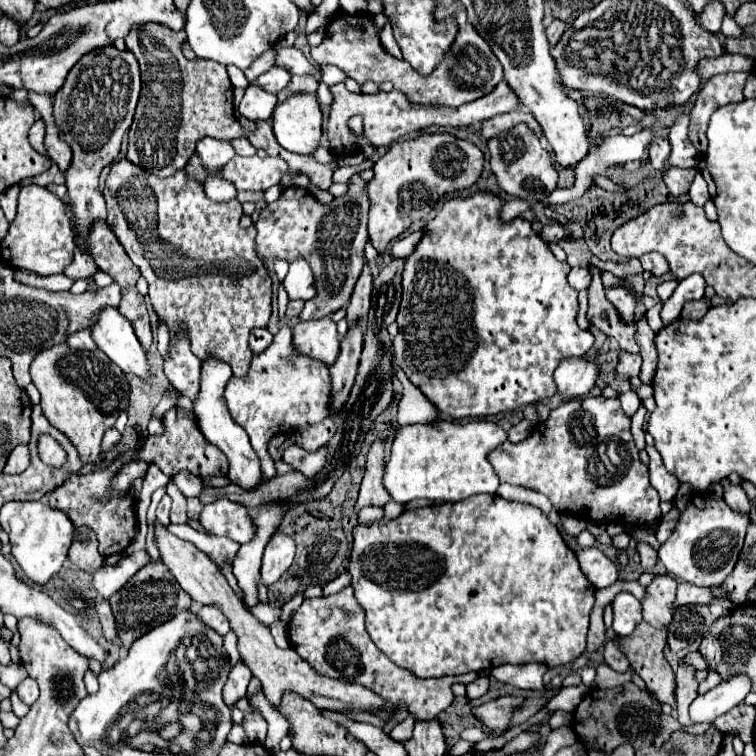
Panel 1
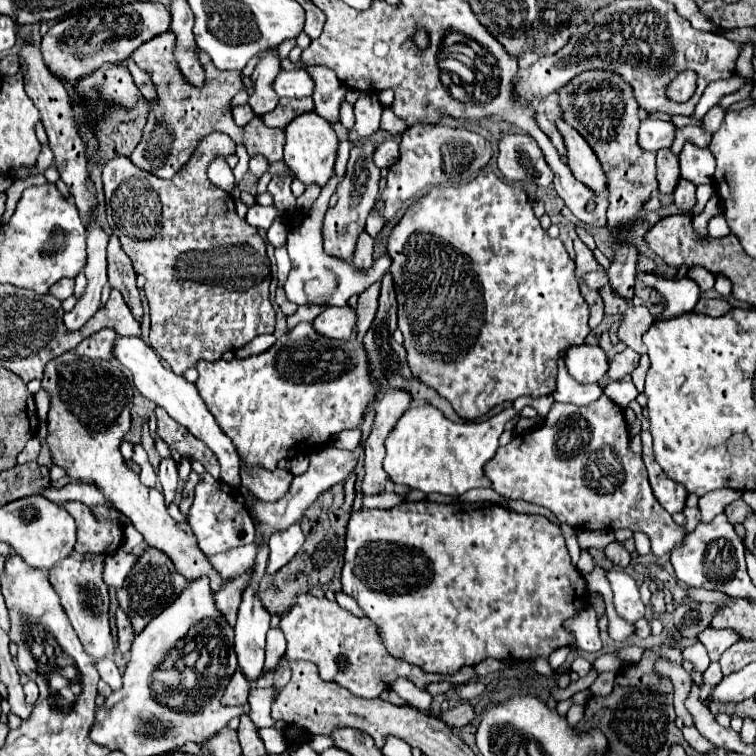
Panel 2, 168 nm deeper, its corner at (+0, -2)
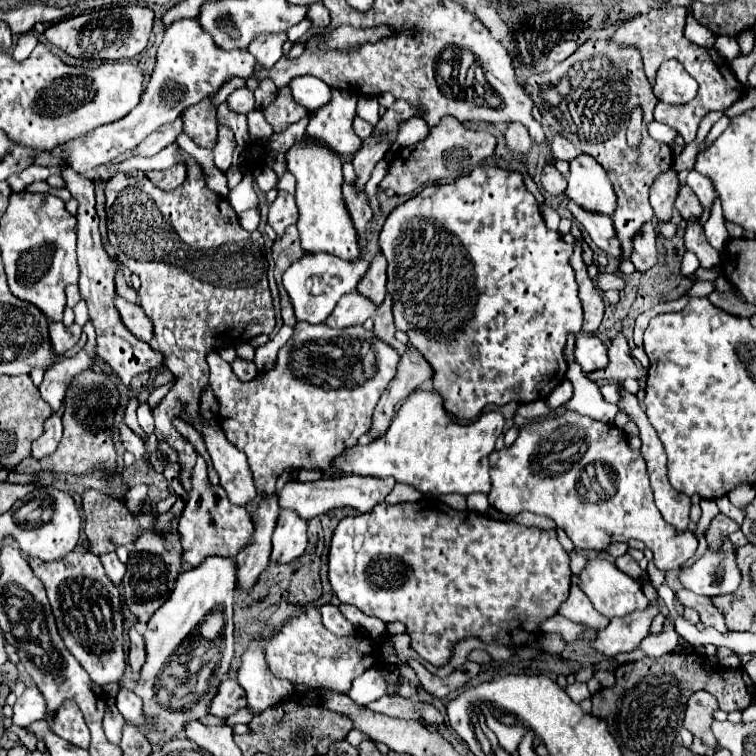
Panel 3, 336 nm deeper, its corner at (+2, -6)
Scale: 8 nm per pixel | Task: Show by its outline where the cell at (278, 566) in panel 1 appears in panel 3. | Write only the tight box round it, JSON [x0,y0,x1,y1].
[273,511,307,563]

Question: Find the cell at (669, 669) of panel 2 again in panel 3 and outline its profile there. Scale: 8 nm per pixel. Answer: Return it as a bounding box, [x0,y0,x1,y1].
[683,691,717,749]

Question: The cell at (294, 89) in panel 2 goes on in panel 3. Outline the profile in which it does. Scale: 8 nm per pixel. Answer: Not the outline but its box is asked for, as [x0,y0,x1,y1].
[289,75,331,111]

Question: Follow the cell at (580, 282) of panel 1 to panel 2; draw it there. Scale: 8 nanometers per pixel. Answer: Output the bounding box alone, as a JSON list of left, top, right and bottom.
[585,269,609,289]

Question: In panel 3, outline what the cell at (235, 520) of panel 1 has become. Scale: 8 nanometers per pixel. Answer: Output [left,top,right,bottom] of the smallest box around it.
[179,457,253,565]

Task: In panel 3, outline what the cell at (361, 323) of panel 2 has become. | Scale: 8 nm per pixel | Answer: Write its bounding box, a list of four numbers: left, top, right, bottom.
[357,253,387,305]

